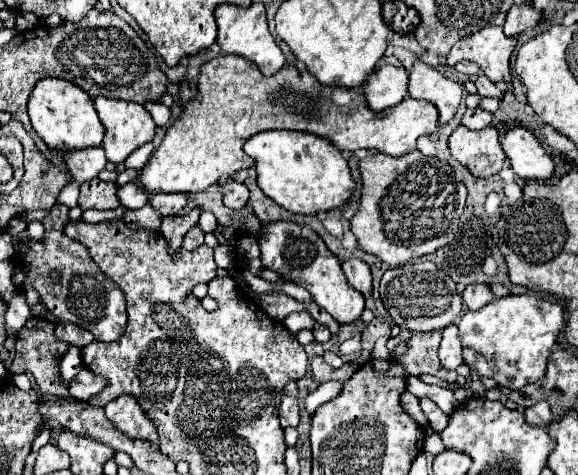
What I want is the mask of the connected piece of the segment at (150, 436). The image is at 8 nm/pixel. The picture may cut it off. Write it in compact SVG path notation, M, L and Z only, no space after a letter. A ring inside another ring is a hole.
M118 396L116 400L104 406L104 412L106 412L106 418L128 438L146 440L152 444L152 448L158 448L156 426L142 412L134 396Z

